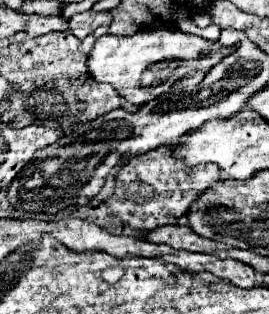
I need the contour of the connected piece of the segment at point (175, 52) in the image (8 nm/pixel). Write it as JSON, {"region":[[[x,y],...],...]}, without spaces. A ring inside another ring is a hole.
{"region":[[[176,28],[140,30],[134,36],[102,36],[96,40],[88,54],[88,72],[96,82],[112,84],[118,94],[132,102],[144,104],[158,98],[164,92],[164,68],[176,68],[182,60],[194,60],[202,54],[220,52],[222,46],[210,44],[200,36],[184,34]]]}

